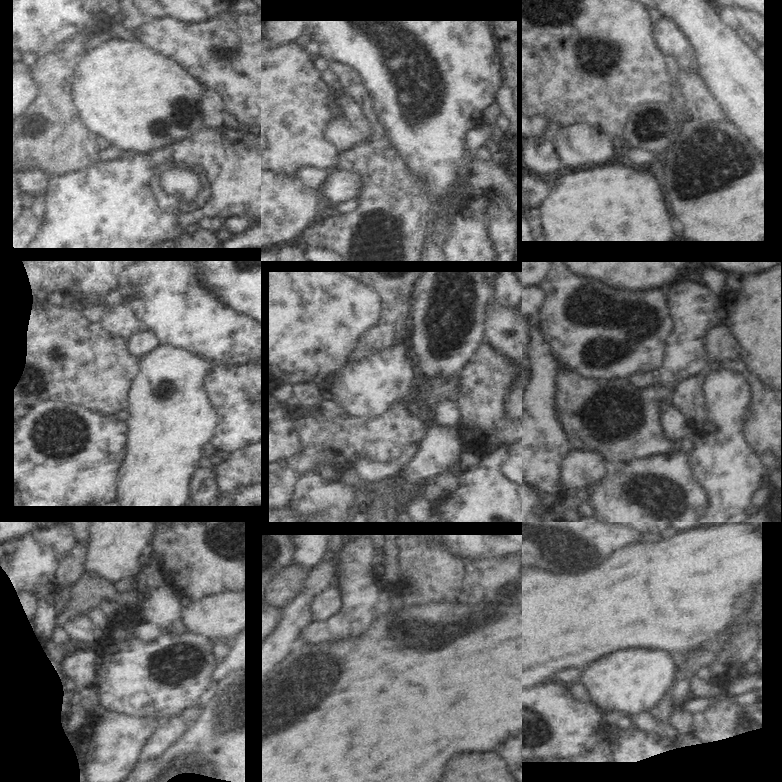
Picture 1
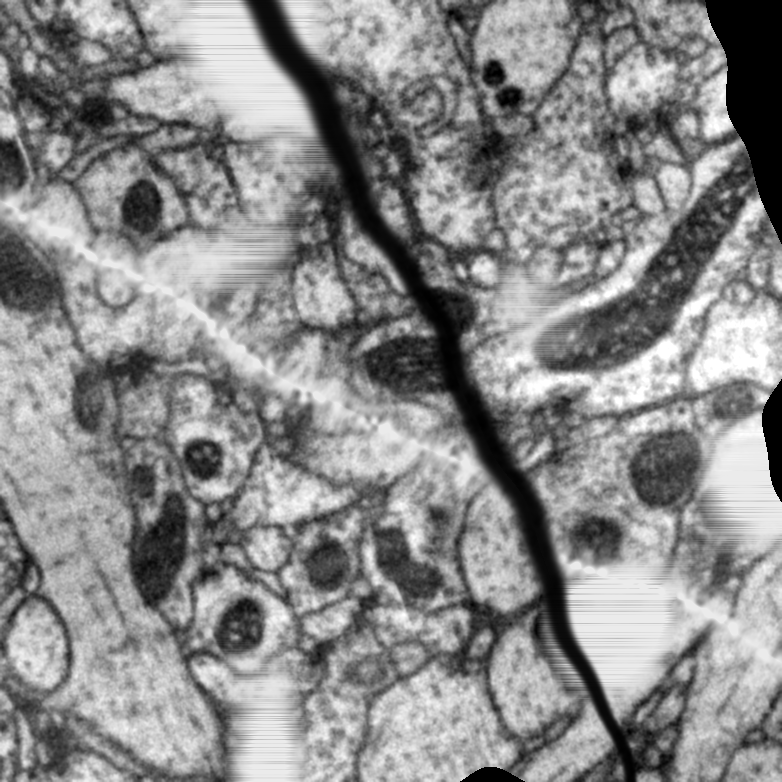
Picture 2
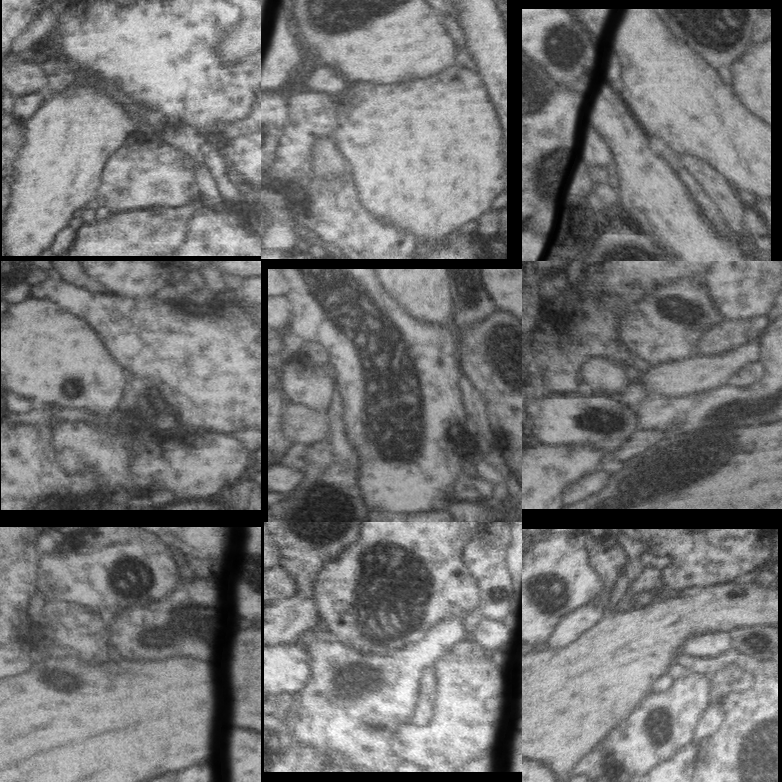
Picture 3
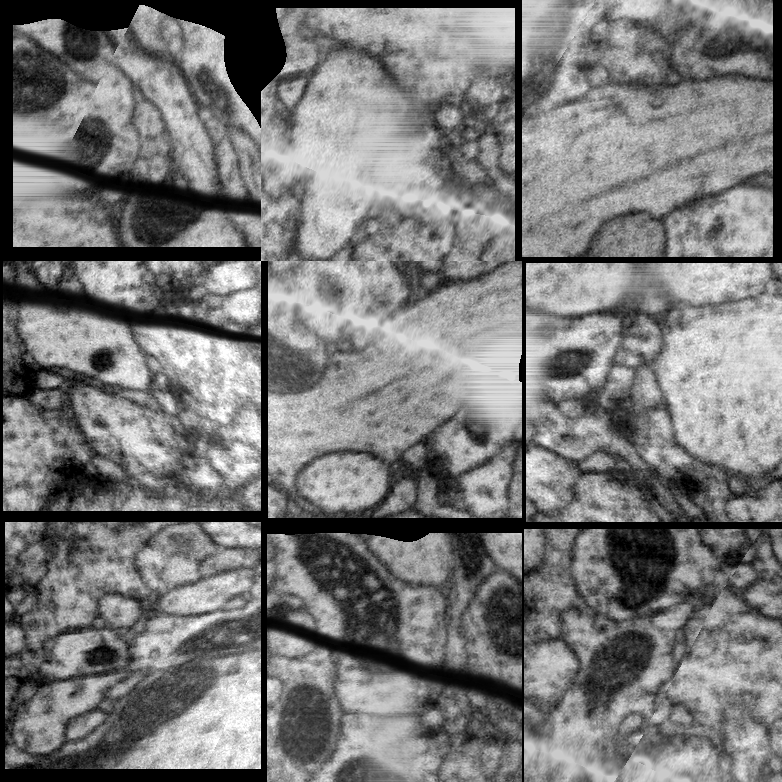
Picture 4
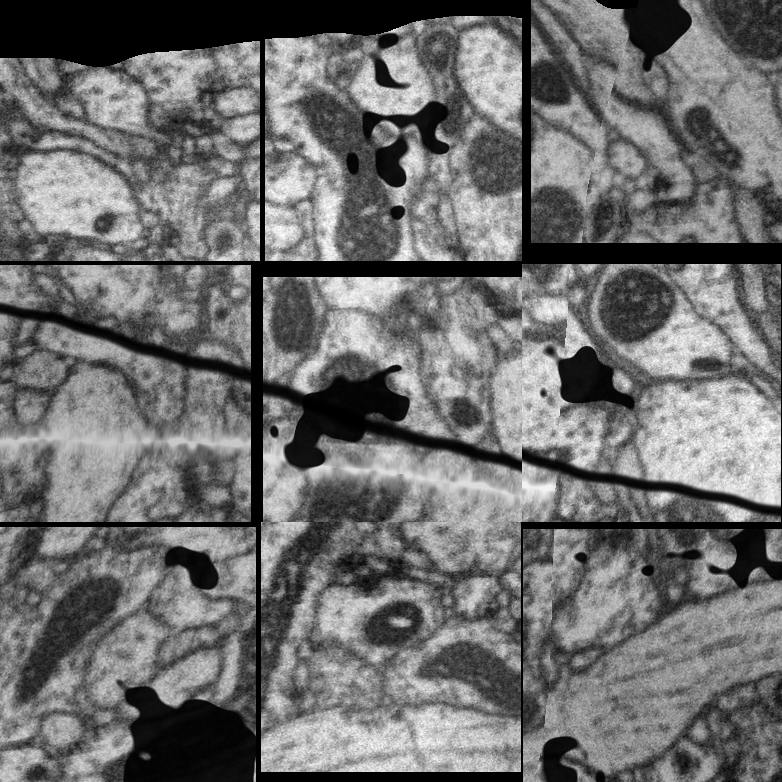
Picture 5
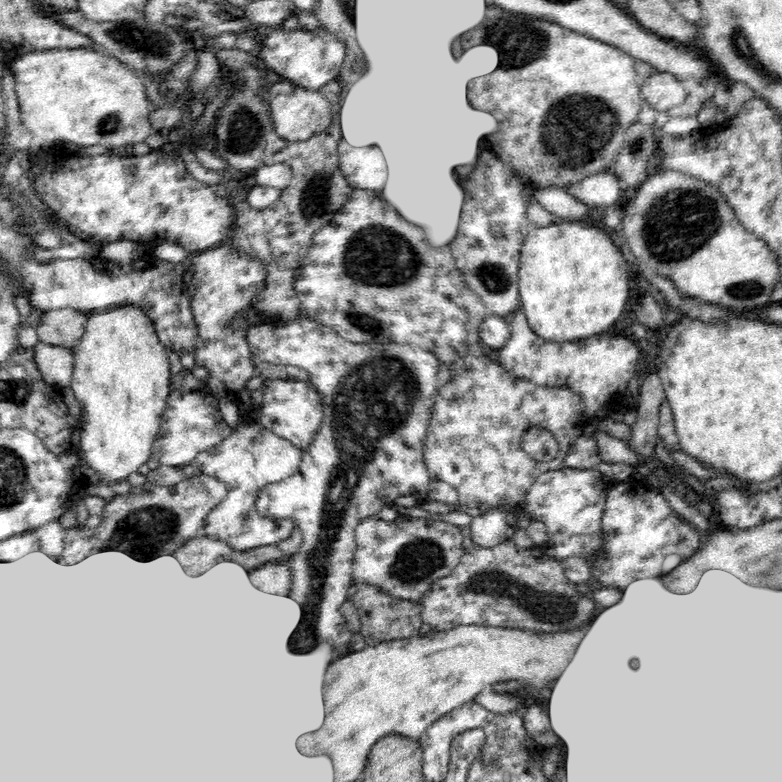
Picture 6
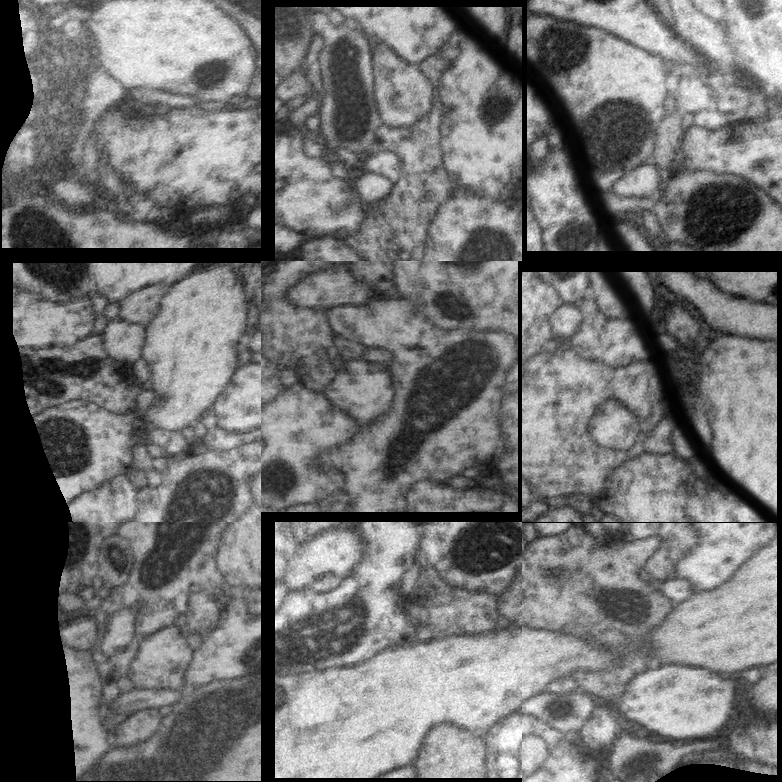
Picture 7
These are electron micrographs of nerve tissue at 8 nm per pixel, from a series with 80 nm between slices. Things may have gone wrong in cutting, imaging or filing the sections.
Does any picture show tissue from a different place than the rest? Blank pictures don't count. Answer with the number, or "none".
none

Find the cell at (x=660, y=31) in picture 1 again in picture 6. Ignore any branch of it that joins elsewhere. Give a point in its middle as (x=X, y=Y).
(x=662, y=91)

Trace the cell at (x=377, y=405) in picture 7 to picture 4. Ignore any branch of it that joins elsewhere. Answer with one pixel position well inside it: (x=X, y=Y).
(x=542, y=671)

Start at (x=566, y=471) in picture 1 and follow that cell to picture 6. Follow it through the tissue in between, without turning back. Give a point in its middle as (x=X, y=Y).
(x=571, y=501)

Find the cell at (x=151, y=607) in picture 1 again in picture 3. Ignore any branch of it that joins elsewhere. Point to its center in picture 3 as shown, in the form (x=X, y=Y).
(x=604, y=375)

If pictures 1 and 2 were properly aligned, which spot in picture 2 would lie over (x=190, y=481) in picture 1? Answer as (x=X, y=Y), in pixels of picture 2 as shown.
(x=183, y=128)

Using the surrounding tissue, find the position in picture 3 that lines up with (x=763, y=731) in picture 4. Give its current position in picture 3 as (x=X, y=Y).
(x=214, y=533)

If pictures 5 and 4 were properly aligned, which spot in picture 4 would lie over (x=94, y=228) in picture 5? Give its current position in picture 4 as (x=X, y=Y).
(x=93, y=362)

